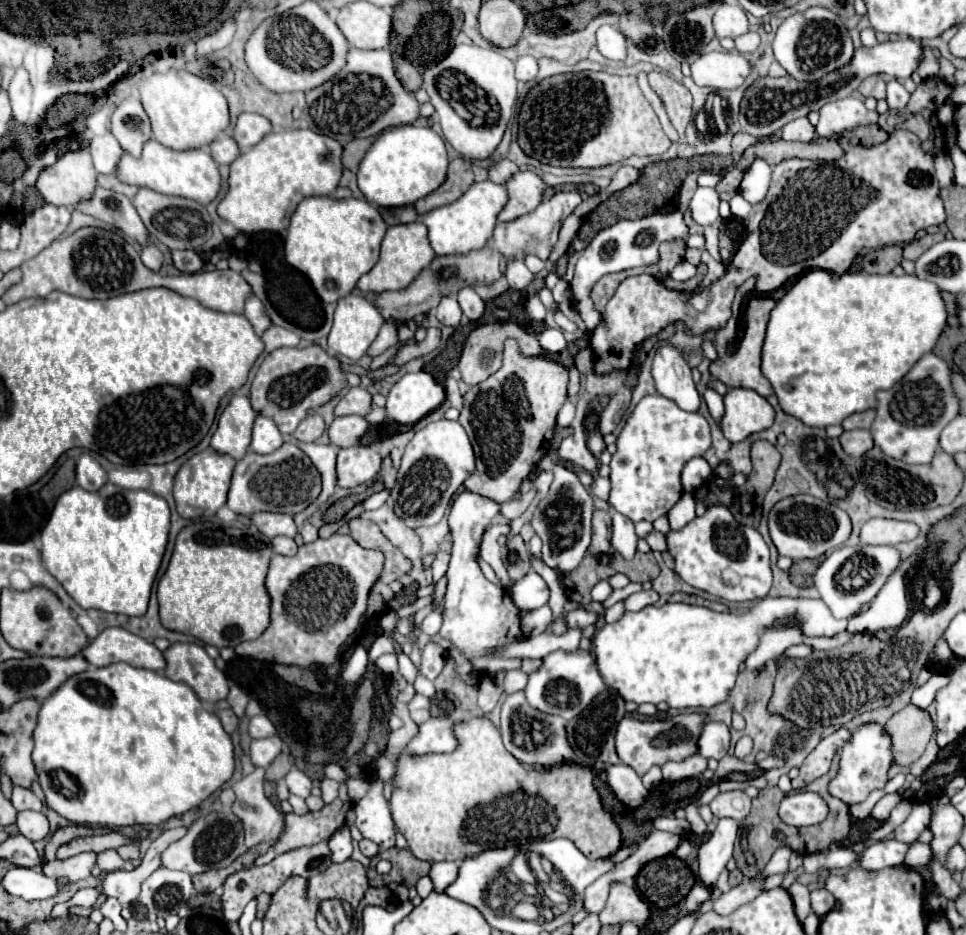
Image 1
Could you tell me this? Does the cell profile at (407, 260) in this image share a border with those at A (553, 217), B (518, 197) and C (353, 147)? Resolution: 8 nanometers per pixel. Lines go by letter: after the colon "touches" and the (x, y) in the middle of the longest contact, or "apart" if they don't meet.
A: touches (408, 284)
B: apart
C: apart

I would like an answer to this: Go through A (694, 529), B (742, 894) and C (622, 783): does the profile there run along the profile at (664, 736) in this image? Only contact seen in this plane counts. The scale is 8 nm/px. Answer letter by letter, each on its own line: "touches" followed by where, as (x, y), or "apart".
A: apart
B: apart
C: touches (631, 768)

